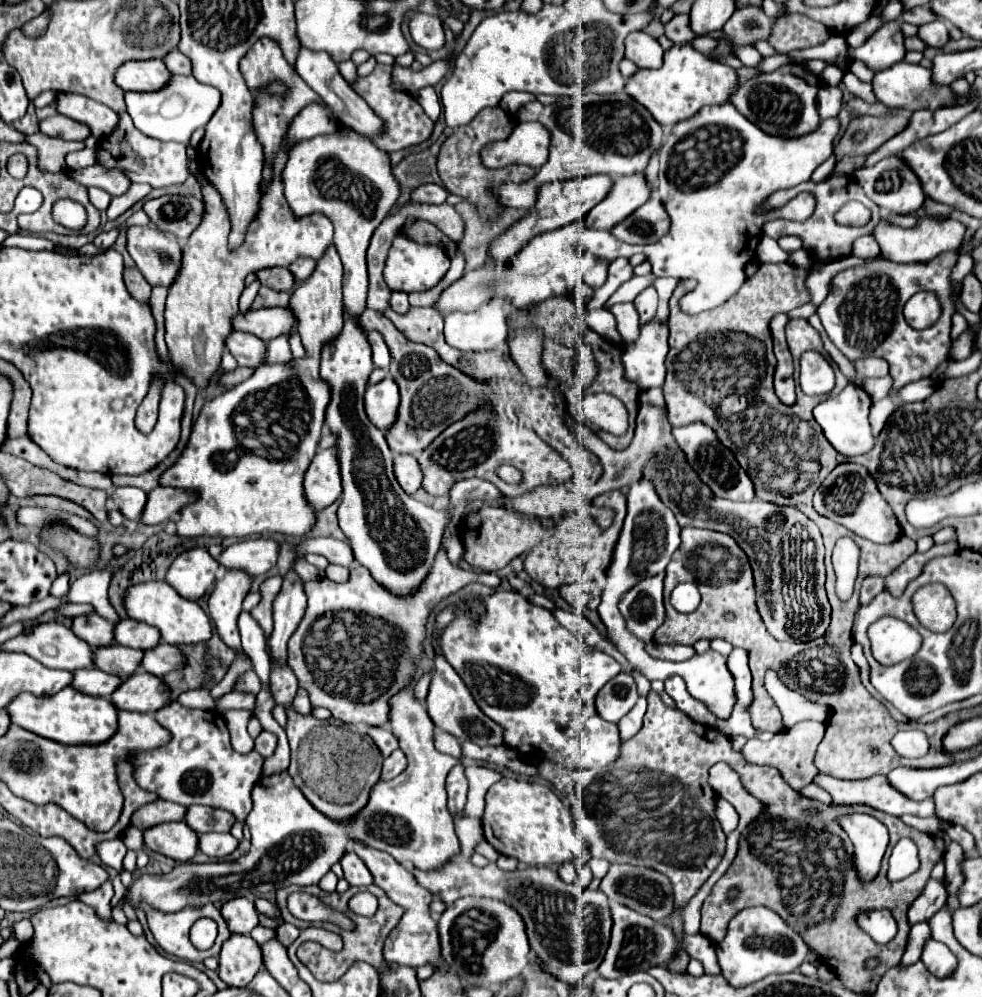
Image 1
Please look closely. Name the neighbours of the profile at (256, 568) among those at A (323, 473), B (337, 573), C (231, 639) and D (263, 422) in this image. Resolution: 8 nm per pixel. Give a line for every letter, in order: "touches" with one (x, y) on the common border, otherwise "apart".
A: apart
B: apart
C: touches (238, 568)
D: touches (255, 536)

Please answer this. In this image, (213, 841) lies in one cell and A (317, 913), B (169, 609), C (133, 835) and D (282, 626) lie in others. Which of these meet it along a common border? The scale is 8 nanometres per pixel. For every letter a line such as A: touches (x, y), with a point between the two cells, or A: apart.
A: apart
B: apart
C: apart
D: apart

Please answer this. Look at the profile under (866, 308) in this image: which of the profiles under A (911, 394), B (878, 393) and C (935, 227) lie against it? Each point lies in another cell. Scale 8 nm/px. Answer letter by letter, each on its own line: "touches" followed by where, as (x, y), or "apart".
A: touches (910, 383)
B: touches (890, 385)
C: touches (917, 261)

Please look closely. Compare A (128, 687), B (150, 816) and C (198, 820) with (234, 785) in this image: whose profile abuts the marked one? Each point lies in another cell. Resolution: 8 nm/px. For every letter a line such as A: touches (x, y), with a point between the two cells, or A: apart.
A: touches (163, 706)
B: touches (174, 802)
C: touches (215, 808)

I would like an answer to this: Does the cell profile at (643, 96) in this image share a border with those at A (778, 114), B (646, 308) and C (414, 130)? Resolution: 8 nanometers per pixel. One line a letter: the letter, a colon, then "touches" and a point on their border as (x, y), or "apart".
A: touches (733, 92)
B: apart
C: apart

